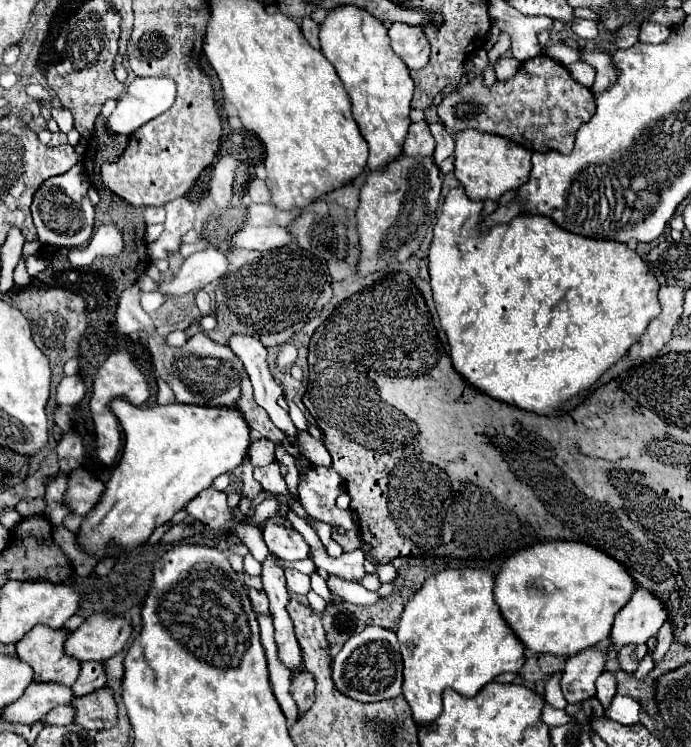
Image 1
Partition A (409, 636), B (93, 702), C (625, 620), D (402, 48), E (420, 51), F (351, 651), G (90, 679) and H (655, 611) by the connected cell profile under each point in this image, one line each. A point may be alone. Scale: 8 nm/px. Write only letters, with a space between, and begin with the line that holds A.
A
B
C H
D E
F
G

